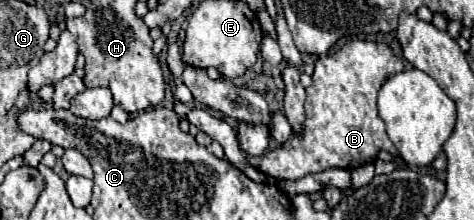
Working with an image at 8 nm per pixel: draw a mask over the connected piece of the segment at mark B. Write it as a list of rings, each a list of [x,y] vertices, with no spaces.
[[[350,40],[332,54],[316,60],[312,86],[306,88],[306,120],[302,134],[292,134],[284,146],[266,152],[260,170],[278,180],[298,180],[328,168],[358,168],[372,162],[380,150],[398,154],[376,110],[376,96],[386,78],[404,70],[400,58],[384,42]]]

